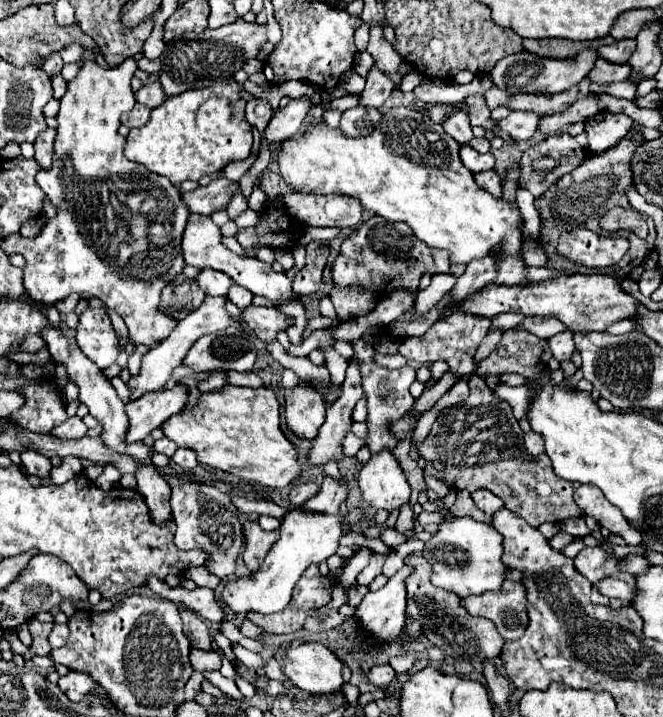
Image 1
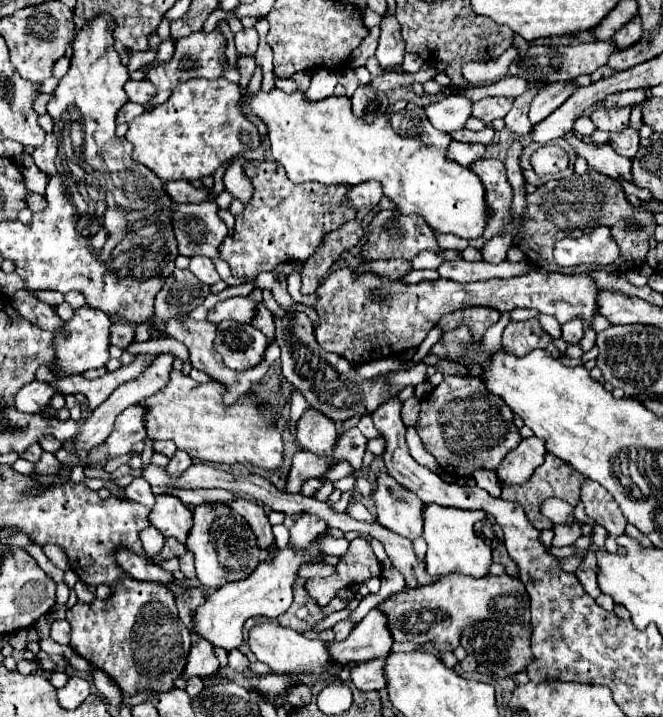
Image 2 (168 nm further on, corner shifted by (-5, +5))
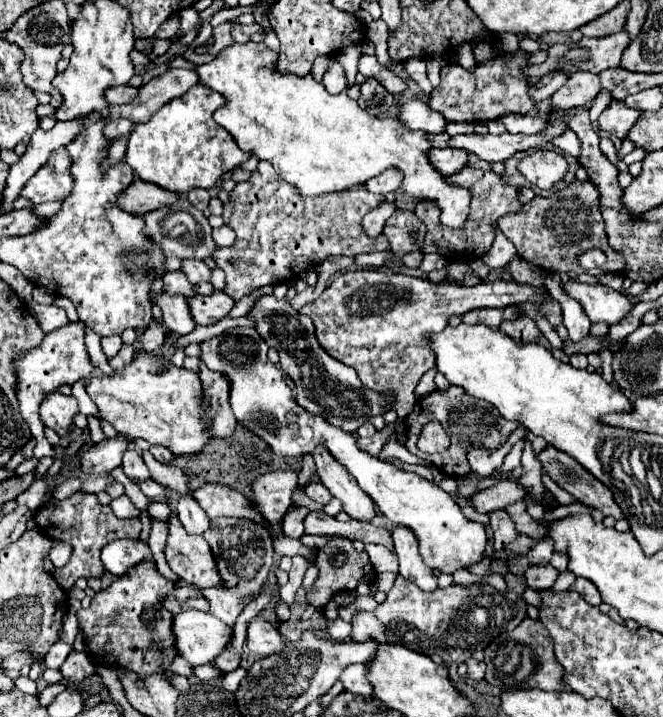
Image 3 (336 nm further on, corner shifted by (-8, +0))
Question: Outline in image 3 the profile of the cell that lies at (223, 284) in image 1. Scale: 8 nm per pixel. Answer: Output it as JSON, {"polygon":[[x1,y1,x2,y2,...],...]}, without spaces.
{"polygon":[[182,260,182,272,188,276,192,284,210,282,212,270,202,260]]}

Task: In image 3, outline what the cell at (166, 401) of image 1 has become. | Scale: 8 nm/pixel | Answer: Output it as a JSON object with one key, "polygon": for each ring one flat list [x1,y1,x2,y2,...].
{"polygon":[[122,434,98,442,82,456,82,470,86,474,110,474,112,468,122,466,122,456,130,444,132,440]]}

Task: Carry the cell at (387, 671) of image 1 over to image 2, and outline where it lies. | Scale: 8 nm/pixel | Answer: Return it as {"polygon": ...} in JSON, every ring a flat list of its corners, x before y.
{"polygon":[[373,659,351,667,351,681,357,689,363,691,381,691,385,687,383,681,383,659]]}

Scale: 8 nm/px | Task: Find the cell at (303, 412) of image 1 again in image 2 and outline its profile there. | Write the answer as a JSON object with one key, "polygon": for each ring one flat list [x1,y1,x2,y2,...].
{"polygon":[[307,409,299,419,297,439,301,449,323,457,327,463,333,463,333,447,337,441,337,425,333,421,327,421,327,417,321,413]]}

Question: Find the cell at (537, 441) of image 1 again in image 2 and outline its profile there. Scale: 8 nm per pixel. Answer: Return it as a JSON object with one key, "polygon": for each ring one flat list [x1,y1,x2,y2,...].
{"polygon":[[529,437,519,443,517,449,507,453,507,457,497,467,497,479,501,485,525,483,533,471,543,463,545,441,539,437]]}

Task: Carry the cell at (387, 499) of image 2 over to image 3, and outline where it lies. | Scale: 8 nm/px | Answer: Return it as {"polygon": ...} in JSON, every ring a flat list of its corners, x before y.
{"polygon":[[396,526,392,530,396,556,400,560,400,574,408,580,414,580,416,586,422,590,434,590,436,578,432,576,432,570,422,562,422,556,418,552,418,540,412,530,406,530,406,526]]}

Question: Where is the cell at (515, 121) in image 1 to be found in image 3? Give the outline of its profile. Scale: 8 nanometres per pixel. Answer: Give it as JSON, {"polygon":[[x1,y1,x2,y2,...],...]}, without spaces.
{"polygon":[[576,72,568,78,566,86,556,90,550,98,552,110,570,110,574,106,590,104,600,92,598,74,592,72]]}

